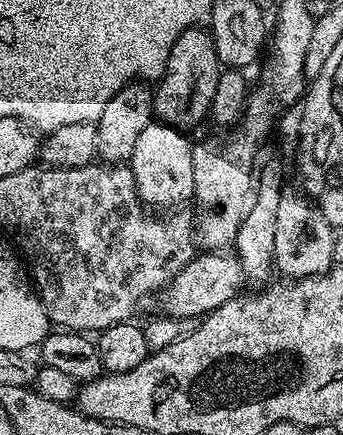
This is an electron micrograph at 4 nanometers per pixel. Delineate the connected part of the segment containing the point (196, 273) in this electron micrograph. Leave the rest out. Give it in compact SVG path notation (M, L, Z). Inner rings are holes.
M228 251L195 254L194 259L188 261L188 265L184 265L184 269L180 269L180 273L176 273L174 280L161 292L161 314L172 319L197 320L234 299L243 285L242 270L235 254Z

